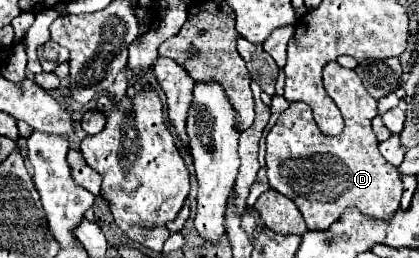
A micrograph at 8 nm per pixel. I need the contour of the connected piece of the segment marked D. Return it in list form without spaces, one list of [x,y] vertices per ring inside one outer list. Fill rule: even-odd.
[[[336,61],[326,63],[322,69],[322,83],[342,111],[344,131],[336,137],[322,135],[310,107],[292,101],[266,135],[270,187],[296,203],[310,231],[328,229],[346,209],[358,209],[370,219],[392,219],[402,197],[402,179],[396,167],[380,155],[376,135],[370,127],[370,121],[376,117],[376,99],[366,93],[352,69],[340,67]]]

